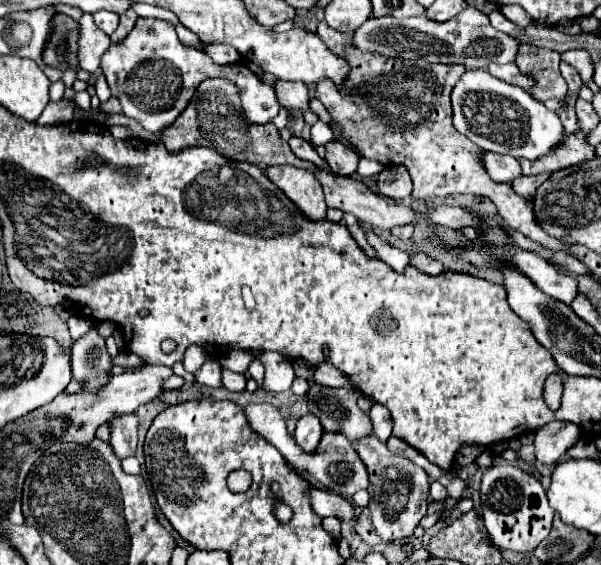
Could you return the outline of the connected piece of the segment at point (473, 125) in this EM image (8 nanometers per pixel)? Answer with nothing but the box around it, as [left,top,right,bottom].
[451,70,563,162]

